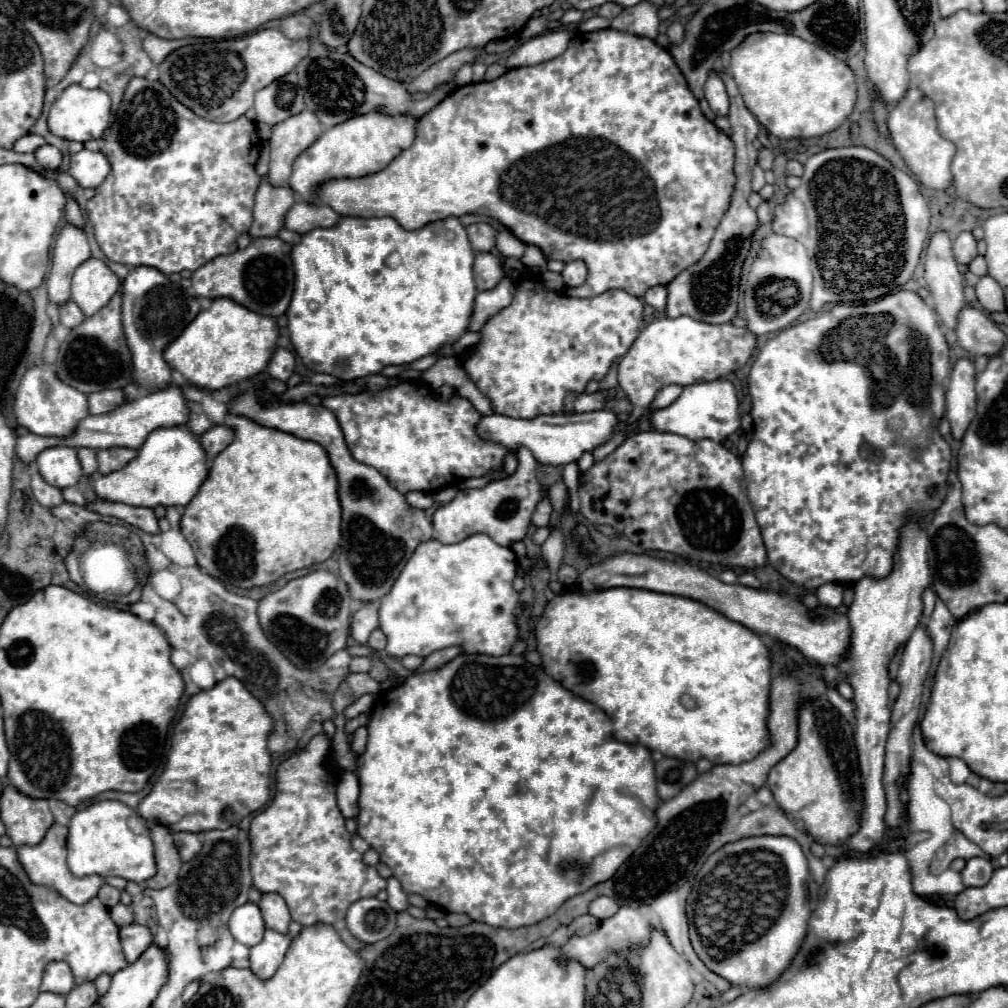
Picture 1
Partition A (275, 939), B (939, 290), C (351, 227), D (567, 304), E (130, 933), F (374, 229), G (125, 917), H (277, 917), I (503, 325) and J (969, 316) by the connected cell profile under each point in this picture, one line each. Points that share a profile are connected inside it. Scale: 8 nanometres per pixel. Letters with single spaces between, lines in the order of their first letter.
A
B
C F
D I
E
G
H
J

